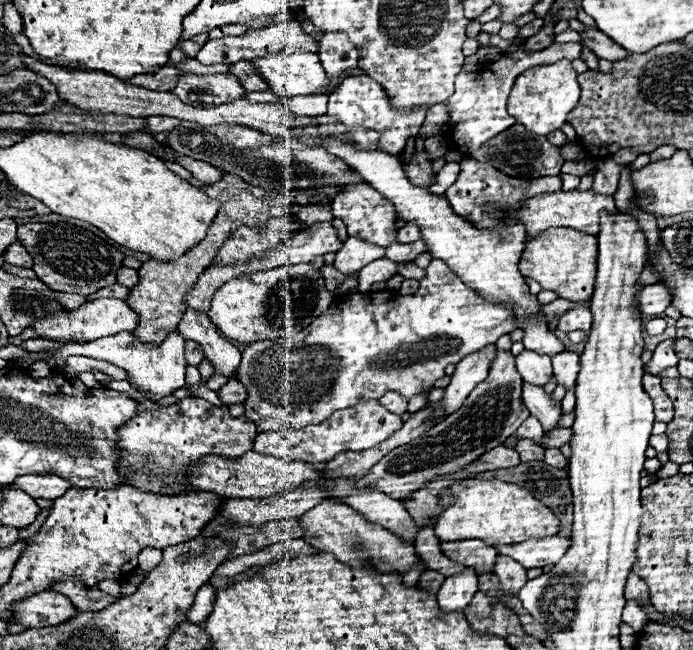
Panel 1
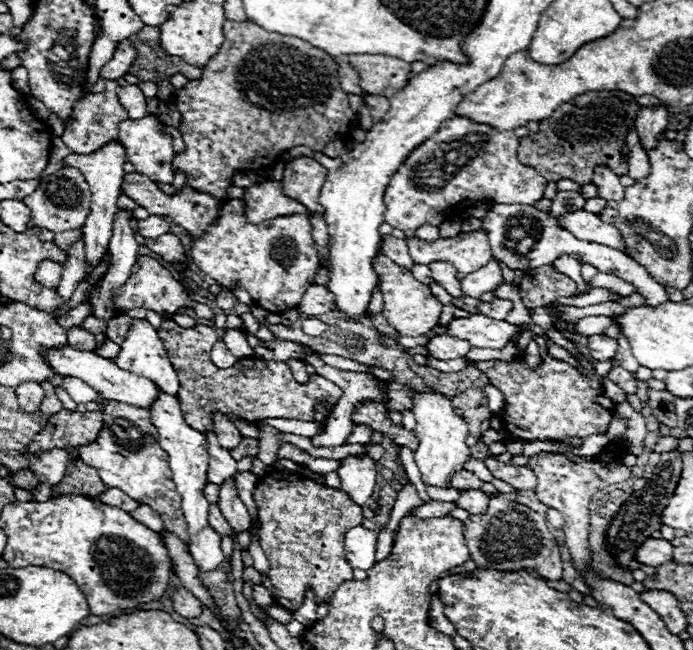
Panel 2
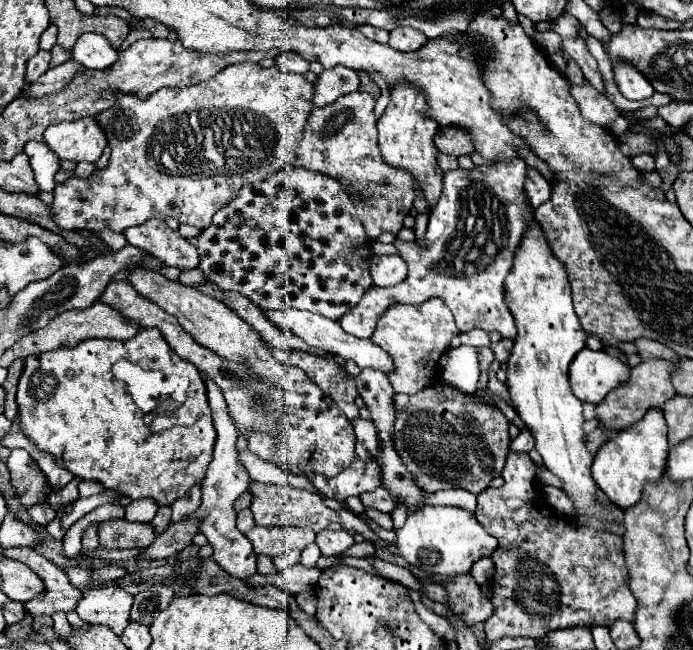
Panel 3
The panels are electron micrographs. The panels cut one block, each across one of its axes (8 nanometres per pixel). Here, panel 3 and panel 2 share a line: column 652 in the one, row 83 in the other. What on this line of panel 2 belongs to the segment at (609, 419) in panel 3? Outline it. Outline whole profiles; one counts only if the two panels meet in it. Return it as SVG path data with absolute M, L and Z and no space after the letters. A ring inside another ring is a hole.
M348 54L344 60L358 72L360 88L366 94L380 94L392 98L398 90L408 84L410 64L388 58L388 56L372 56L372 54Z

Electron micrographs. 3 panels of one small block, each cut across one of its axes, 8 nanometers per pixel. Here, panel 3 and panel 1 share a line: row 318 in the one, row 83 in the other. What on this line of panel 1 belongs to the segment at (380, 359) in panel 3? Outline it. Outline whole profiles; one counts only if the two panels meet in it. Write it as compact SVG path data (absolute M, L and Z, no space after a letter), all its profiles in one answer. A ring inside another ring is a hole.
M312 52L272 54L252 60L264 80L278 96L296 94L324 94L328 92L328 74L324 72L320 58Z

